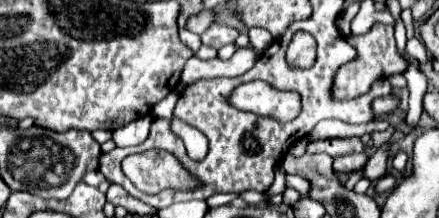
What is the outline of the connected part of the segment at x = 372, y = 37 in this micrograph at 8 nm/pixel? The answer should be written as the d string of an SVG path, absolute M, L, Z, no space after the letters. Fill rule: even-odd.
M374 25L370 33L349 36L347 42L354 46L357 57L354 61L346 63L344 67L340 67L340 71L336 73L336 81L334 81L334 89L332 89L336 99L354 99L358 95L364 95L376 79L384 79L384 77L390 77L394 73L404 73L406 61L396 51L392 25Z

